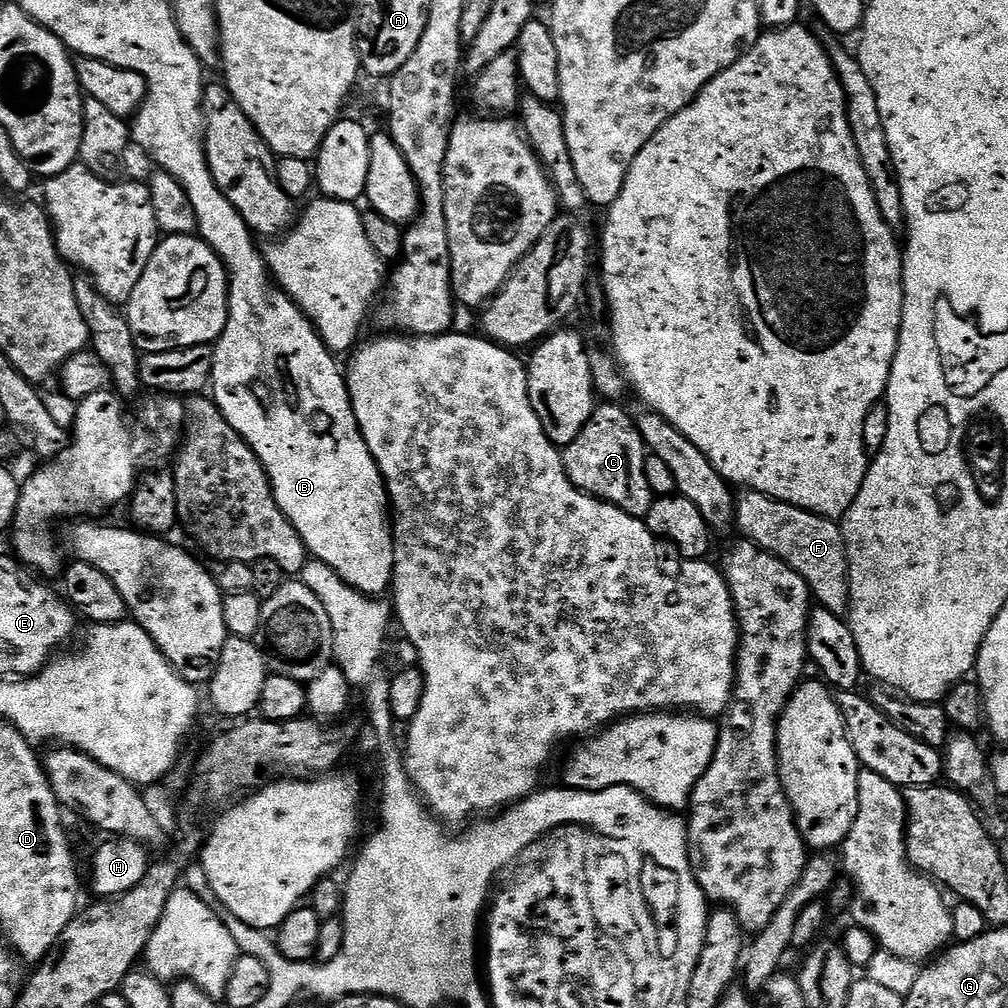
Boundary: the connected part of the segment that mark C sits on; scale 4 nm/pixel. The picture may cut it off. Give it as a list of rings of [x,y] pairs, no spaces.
[[[604,402],[592,411],[582,434],[562,452],[564,469],[578,491],[618,506],[631,516],[647,517],[653,502],[650,482],[646,482],[646,449],[635,419],[616,402]]]

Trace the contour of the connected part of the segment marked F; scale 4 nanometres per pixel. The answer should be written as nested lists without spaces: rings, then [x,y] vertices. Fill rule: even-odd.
[[[744,490],[736,496],[736,523],[737,529],[741,528],[743,539],[752,541],[753,544],[773,552],[779,560],[786,562],[808,584],[813,601],[819,607],[837,614],[848,611],[848,550],[844,542],[841,525],[835,519],[826,516],[815,516],[813,512],[804,512],[800,508],[790,506],[781,500],[770,498],[761,492]]]

